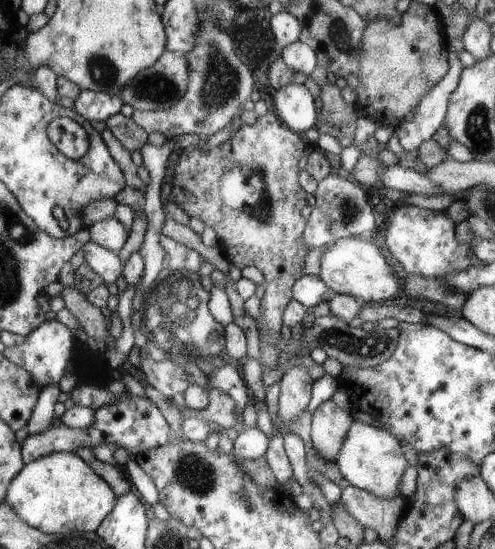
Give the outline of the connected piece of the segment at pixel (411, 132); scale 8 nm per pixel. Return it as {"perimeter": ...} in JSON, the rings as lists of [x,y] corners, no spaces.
{"perimeter":[[[451,52],[447,74],[427,94],[421,98],[411,121],[404,121],[395,130],[404,152],[417,149],[420,144],[431,139],[431,136],[443,125],[445,112],[449,106],[449,96],[457,88],[463,64],[459,55]]]}

